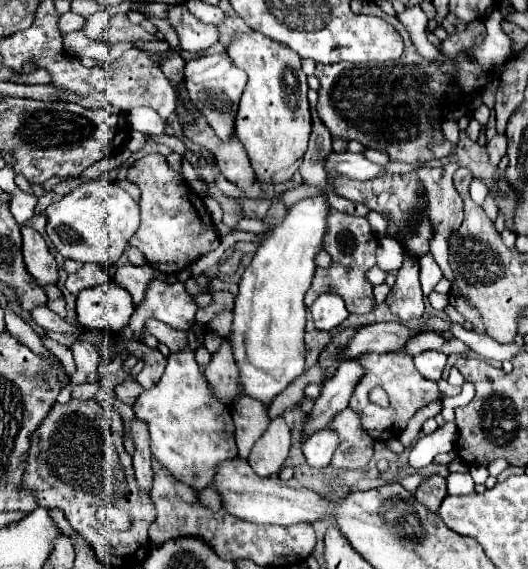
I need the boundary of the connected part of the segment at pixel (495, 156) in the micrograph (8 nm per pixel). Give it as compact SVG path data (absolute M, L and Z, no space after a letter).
M497 133L489 143L487 143L487 153L489 153L489 161L493 165L499 165L501 157L507 153L507 137L503 133Z

